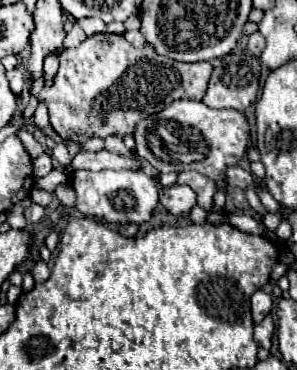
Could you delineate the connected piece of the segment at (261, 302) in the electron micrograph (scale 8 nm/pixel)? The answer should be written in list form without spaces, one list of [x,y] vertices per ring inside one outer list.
[[[258,289],[254,295],[252,295],[252,317],[254,317],[254,323],[260,323],[272,309],[272,299],[266,291]]]

